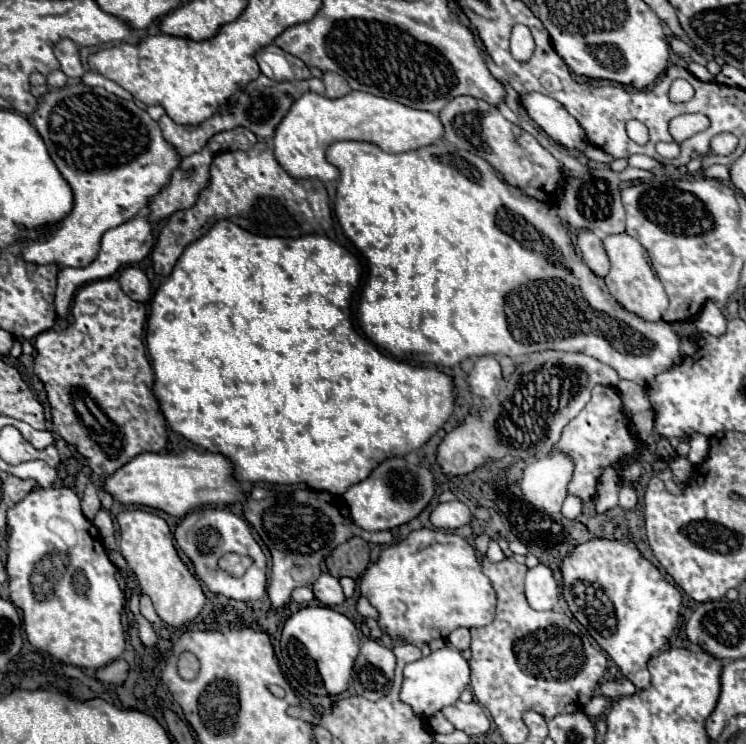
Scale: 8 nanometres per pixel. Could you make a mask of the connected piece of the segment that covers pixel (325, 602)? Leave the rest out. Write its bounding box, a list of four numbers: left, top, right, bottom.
[312,572,344,608]

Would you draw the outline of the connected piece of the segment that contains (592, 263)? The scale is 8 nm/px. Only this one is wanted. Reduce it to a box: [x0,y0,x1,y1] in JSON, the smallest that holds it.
[578,232,610,276]

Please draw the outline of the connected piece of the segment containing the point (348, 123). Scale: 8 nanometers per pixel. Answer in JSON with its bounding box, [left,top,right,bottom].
[272,92,442,182]

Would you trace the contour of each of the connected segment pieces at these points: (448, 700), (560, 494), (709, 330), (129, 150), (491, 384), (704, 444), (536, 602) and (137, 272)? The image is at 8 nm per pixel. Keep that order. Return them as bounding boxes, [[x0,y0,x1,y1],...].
[[400,646,470,718],[520,452,574,514],[694,302,726,336],[16,84,180,268],[468,356,502,398],[688,436,708,464],[526,564,558,610],[118,268,152,302]]

